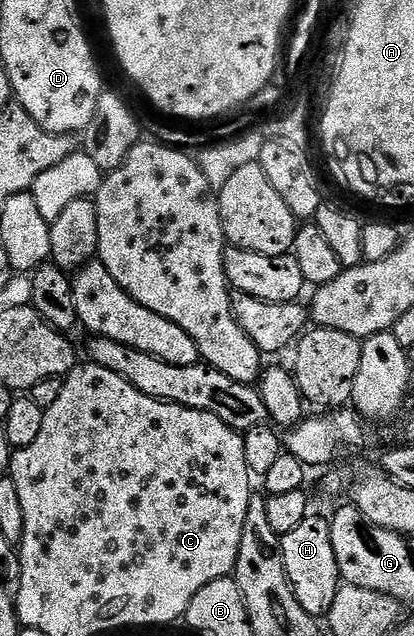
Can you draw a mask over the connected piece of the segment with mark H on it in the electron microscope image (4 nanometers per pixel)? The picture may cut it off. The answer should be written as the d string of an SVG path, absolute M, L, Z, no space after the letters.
M325 516L306 517L300 527L295 527L294 530L288 531L288 535L280 538L280 548L282 566L296 595L296 603L300 603L300 607L304 607L304 611L308 611L308 615L315 619L325 618L336 600L336 591L344 584L340 567L336 563L336 551L332 551L329 520Z

